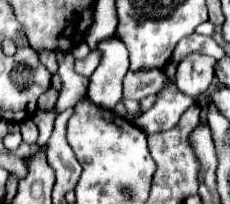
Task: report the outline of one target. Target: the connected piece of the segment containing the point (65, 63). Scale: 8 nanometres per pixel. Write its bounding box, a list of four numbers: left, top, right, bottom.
[55,51,89,114]

